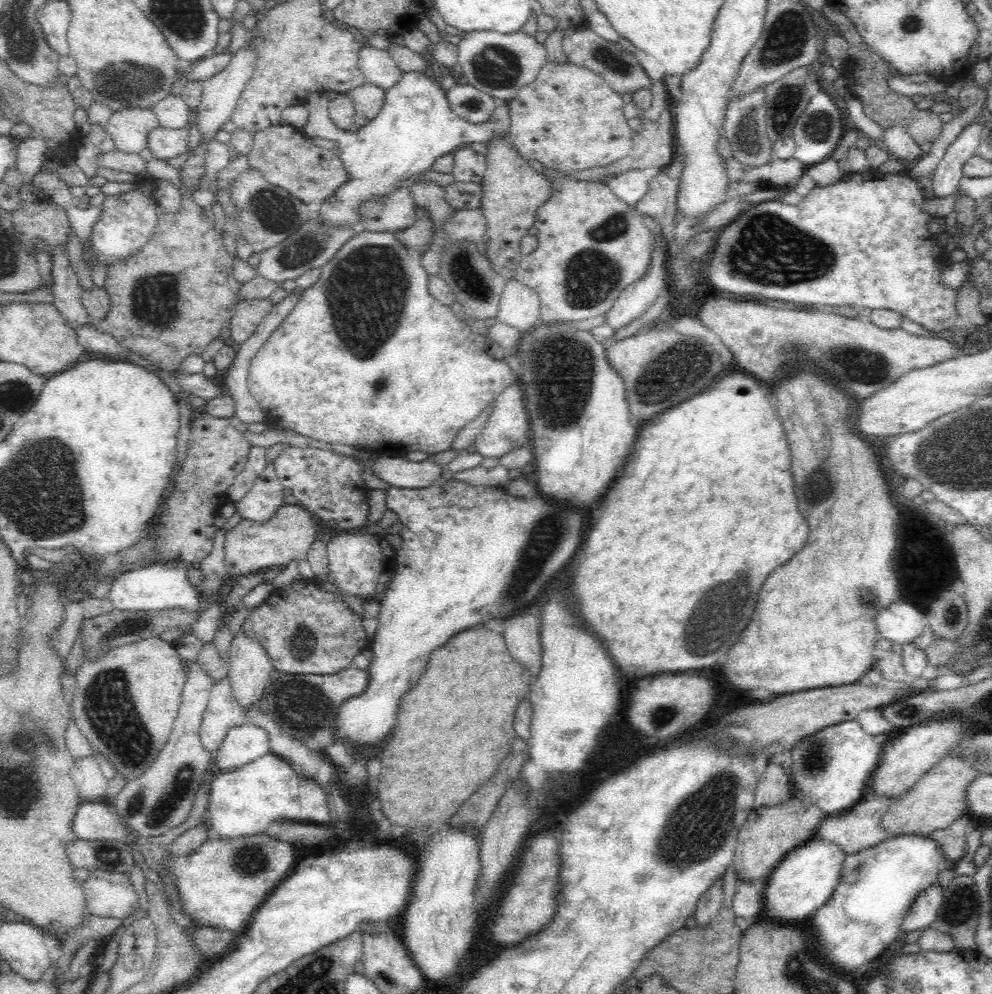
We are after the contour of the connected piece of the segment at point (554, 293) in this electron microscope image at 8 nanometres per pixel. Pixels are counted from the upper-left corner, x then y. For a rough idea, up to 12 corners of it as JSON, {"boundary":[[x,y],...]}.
{"boundary":[[556,170],[514,278],[538,324],[608,314],[654,234],[608,184]]}

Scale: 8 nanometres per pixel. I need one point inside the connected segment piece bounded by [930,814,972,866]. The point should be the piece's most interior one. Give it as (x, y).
(952, 839)

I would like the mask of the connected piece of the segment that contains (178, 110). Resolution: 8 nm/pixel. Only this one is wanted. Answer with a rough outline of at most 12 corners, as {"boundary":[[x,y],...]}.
{"boundary":[[168,96],[152,108],[162,128],[182,130],[194,112],[182,96]]}

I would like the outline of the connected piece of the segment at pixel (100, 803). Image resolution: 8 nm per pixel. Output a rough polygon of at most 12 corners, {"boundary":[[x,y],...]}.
{"boundary":[[106,800],[78,806],[80,840],[132,842],[128,826]]}

